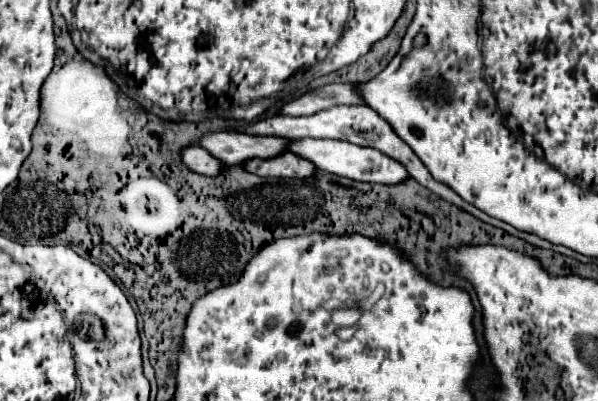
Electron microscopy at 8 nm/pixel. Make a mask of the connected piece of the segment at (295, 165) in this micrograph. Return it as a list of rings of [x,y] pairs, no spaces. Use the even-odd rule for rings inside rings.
[[[292,152],[268,160],[254,158],[250,162],[244,162],[244,168],[258,176],[276,176],[276,178],[308,178],[316,172],[316,166],[312,162]]]

